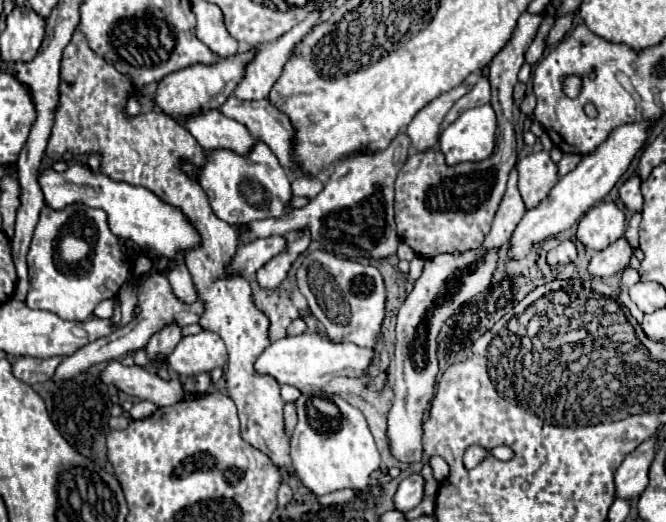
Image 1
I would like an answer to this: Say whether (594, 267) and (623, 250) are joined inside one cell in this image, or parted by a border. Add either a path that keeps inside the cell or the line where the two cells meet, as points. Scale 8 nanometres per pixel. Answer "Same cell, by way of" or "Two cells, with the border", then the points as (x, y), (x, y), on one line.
Same cell, by way of (612, 268)

